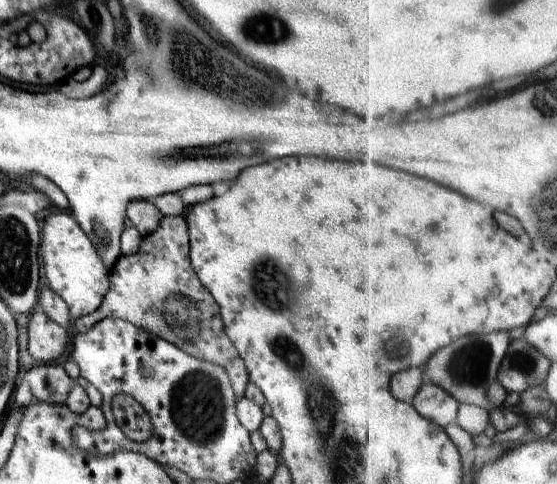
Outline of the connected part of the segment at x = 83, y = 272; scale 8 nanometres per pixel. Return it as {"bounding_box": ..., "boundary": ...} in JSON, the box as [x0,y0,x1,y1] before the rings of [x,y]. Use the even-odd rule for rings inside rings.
{"bounding_box":[40,213,110,320],"boundary":[[[54,213],[44,219],[40,253],[44,260],[48,288],[66,303],[72,318],[78,320],[95,313],[101,307],[109,289],[110,270],[106,270],[89,238],[75,219],[72,219],[72,215]]]}

